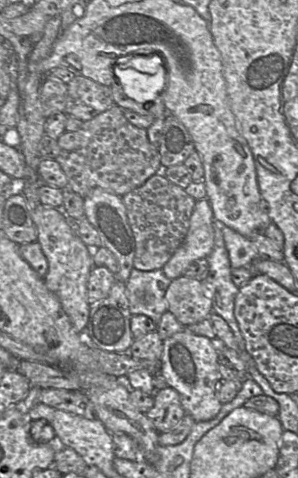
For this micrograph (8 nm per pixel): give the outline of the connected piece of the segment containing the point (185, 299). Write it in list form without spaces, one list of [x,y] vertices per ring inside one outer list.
[[[187,276],[173,279],[165,298],[168,310],[183,326],[209,318],[213,312],[210,294],[204,283]]]

